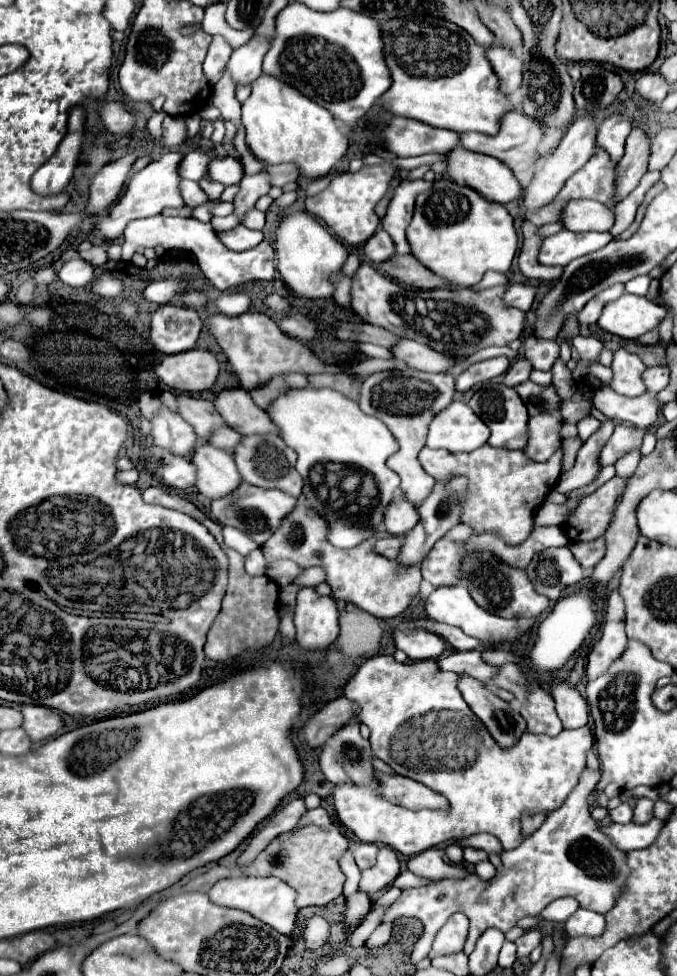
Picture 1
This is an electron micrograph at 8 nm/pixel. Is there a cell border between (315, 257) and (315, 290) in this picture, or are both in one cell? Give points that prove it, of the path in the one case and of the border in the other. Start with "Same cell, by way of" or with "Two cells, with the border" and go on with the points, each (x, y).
Same cell, by way of (307, 287)

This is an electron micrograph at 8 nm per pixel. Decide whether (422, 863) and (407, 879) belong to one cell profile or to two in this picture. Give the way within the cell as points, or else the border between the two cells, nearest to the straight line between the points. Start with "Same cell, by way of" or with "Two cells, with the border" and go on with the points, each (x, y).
Two cells, with the border (407, 870), (415, 872), (420, 876), (425, 876), (426, 879), (433, 879), (434, 881)

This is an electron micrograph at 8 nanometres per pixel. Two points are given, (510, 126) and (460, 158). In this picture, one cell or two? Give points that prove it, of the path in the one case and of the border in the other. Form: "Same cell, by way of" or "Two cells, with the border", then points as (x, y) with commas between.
Two cells, with the border (460, 146), (475, 153), (496, 157), (511, 169), (518, 177), (518, 180), (523, 181)

